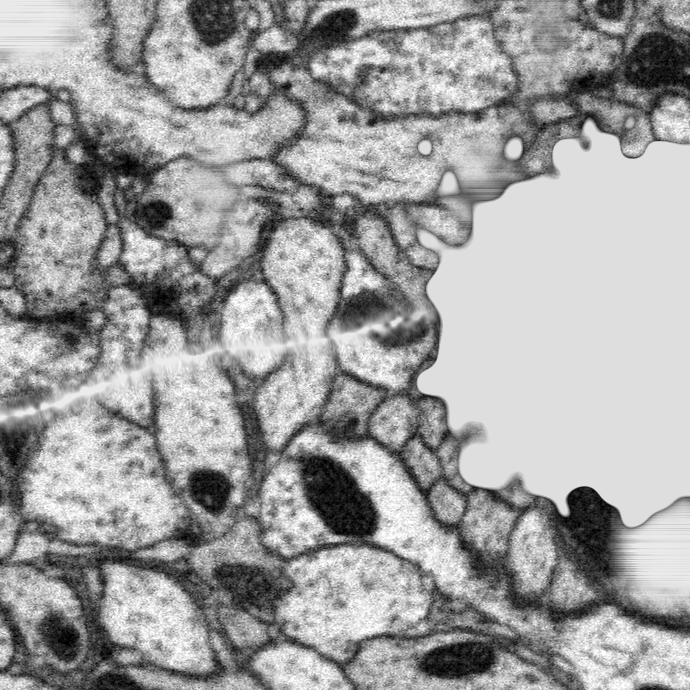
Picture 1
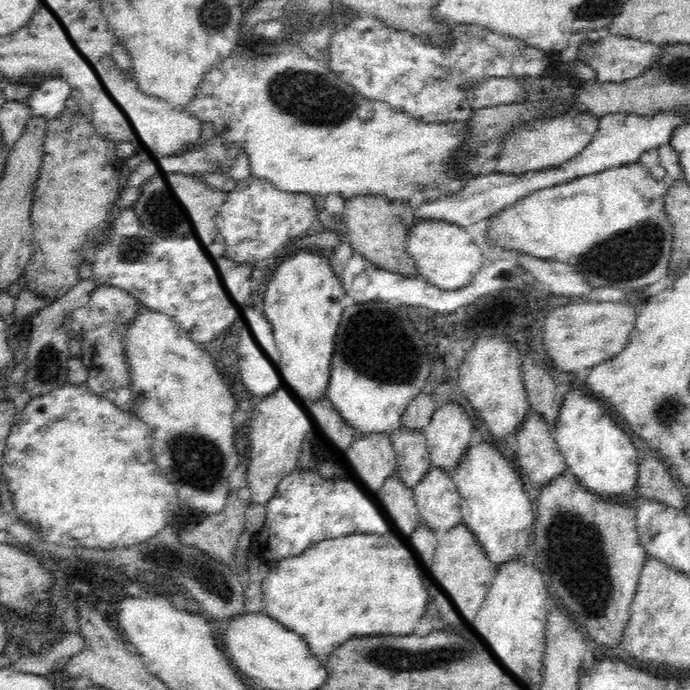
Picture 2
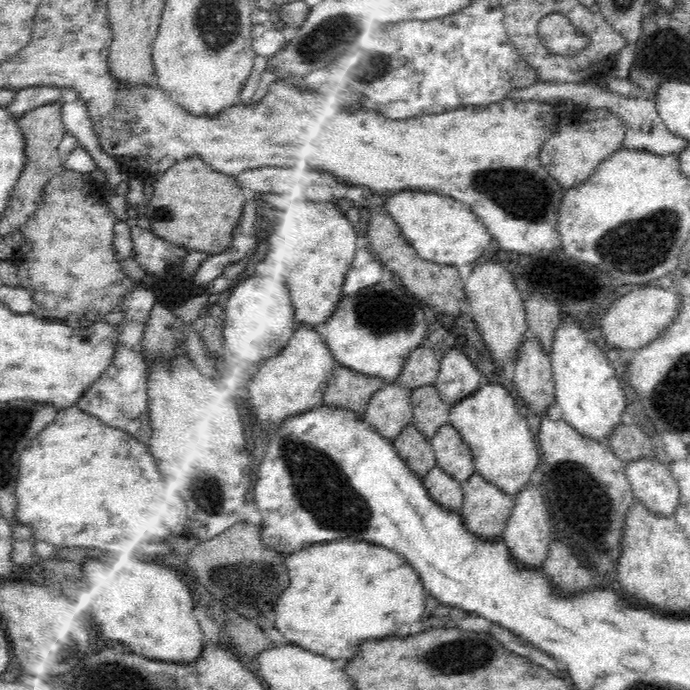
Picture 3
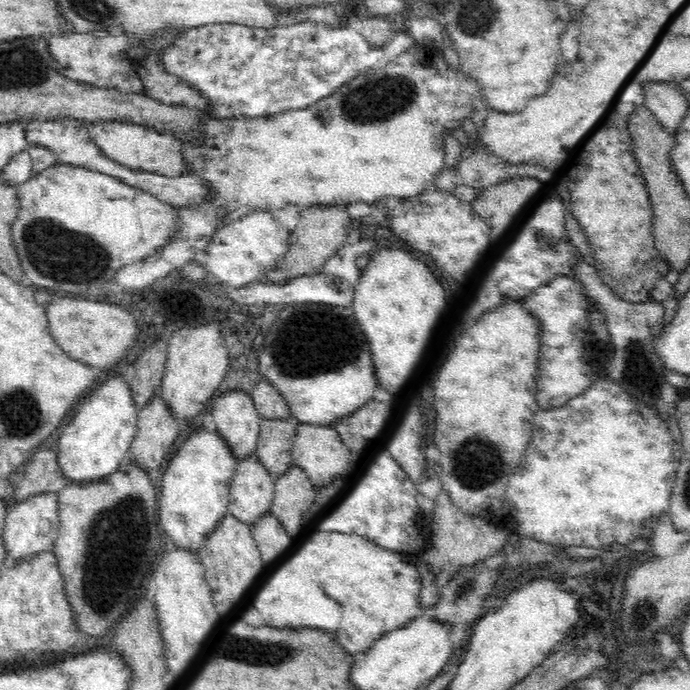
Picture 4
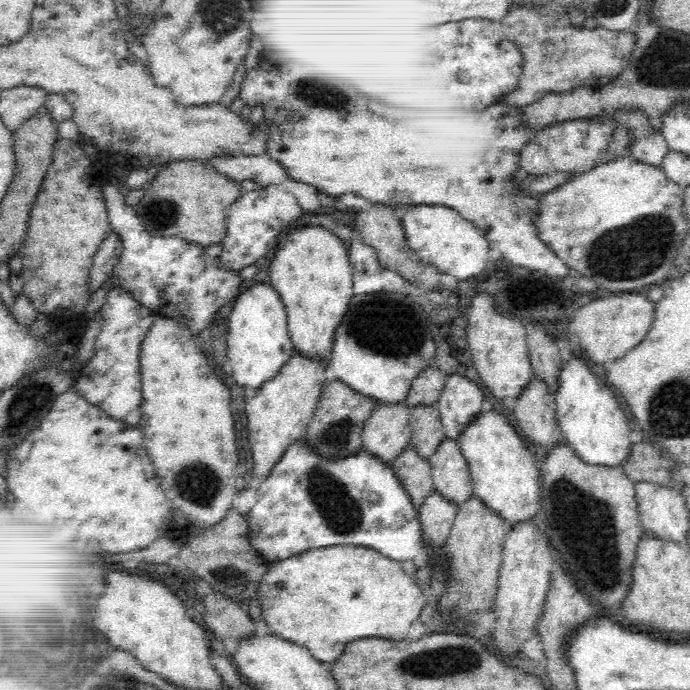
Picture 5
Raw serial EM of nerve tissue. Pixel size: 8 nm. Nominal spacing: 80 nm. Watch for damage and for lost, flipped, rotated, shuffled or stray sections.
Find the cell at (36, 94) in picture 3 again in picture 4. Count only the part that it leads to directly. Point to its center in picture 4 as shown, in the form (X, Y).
(663, 100)

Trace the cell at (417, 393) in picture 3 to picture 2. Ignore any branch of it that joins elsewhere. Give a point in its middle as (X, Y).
(411, 446)

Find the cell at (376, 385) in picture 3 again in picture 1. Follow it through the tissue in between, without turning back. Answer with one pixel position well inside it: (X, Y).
(346, 414)

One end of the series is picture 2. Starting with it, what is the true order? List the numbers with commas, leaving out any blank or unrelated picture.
2, 4, 5, 1, 3

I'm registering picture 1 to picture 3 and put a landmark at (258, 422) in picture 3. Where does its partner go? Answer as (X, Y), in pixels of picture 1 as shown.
(263, 425)

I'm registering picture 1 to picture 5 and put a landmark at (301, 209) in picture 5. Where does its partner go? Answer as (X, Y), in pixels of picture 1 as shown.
(294, 211)

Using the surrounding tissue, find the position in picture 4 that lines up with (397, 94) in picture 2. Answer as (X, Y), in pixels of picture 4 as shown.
(291, 93)

